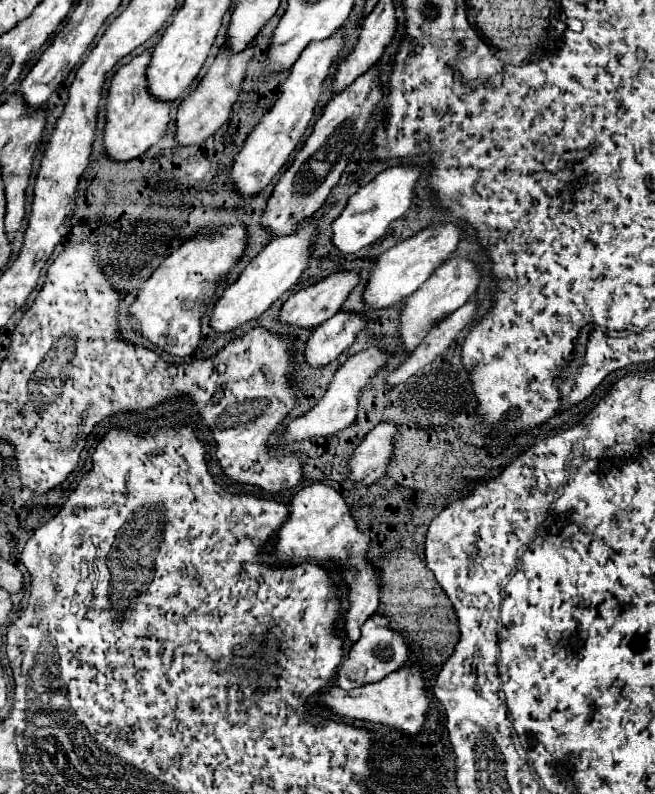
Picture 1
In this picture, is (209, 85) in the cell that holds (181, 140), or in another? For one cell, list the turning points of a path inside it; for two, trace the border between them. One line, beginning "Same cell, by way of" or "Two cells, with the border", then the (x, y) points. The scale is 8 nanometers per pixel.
Same cell, by way of (191, 112)

